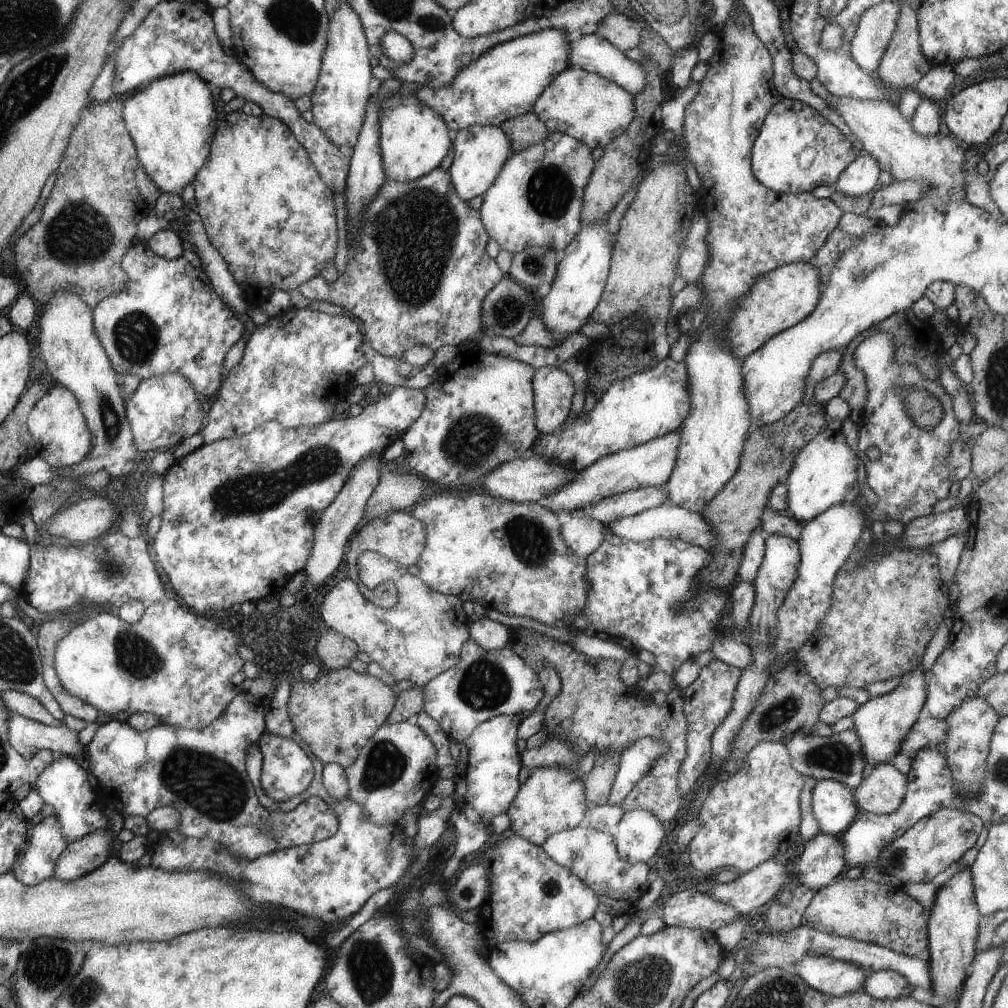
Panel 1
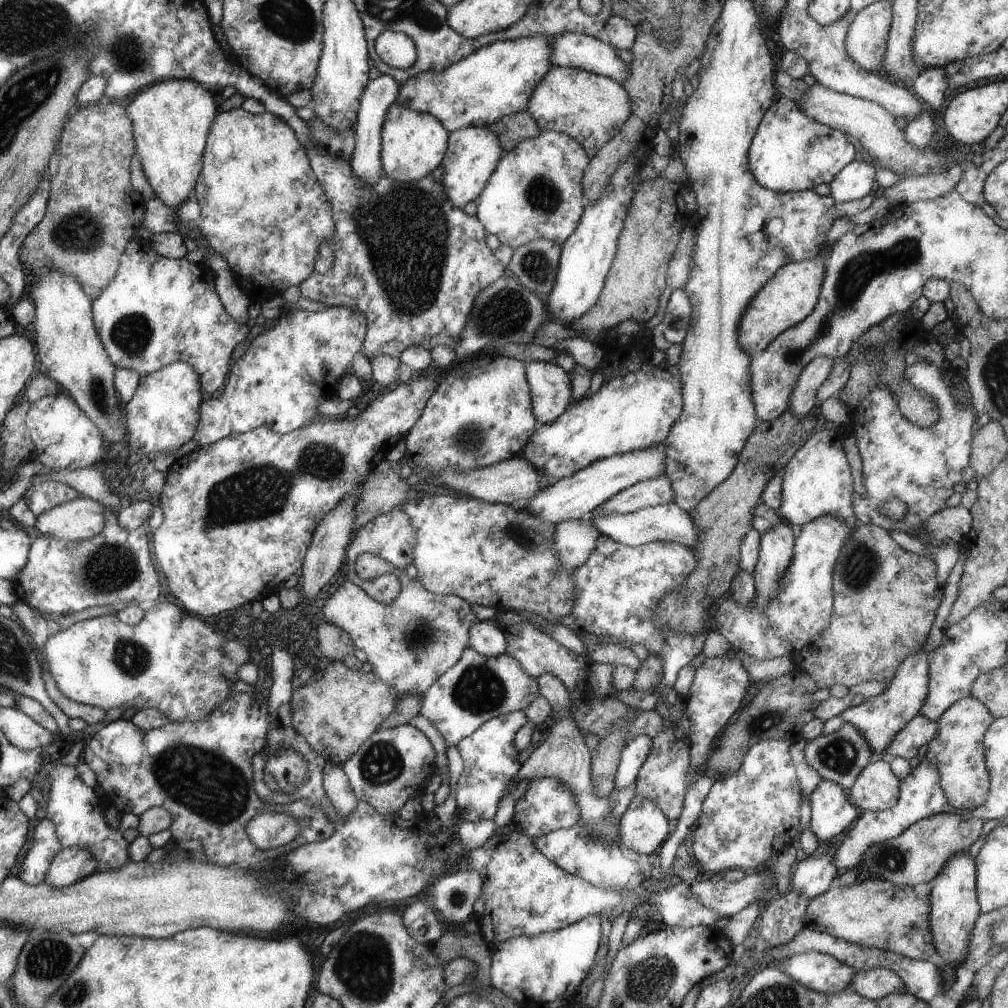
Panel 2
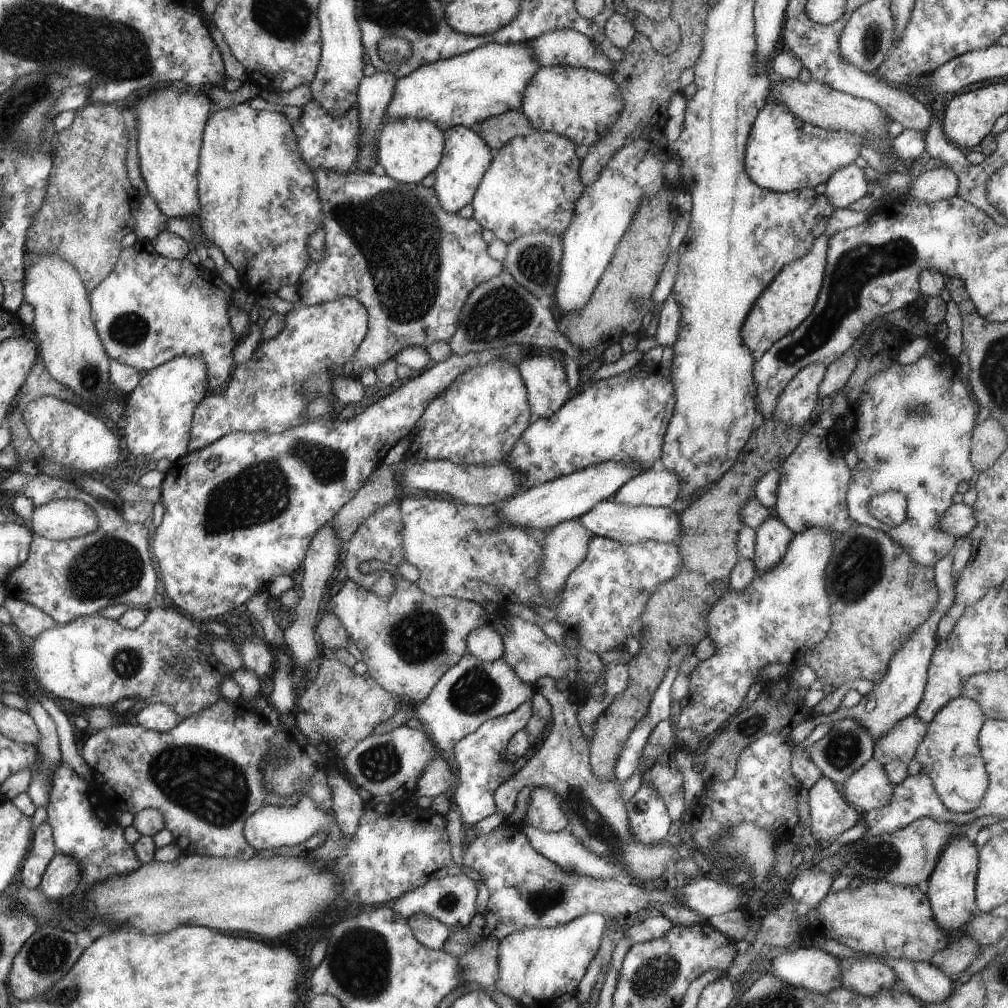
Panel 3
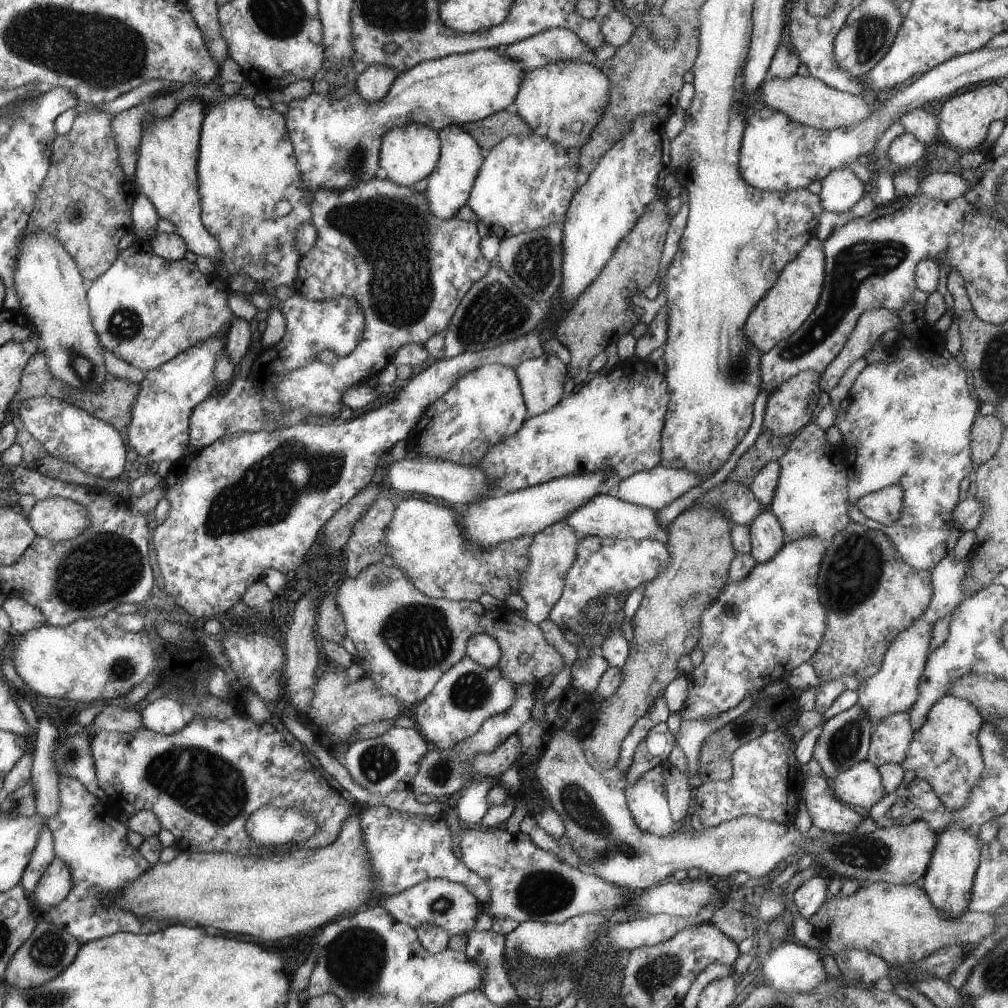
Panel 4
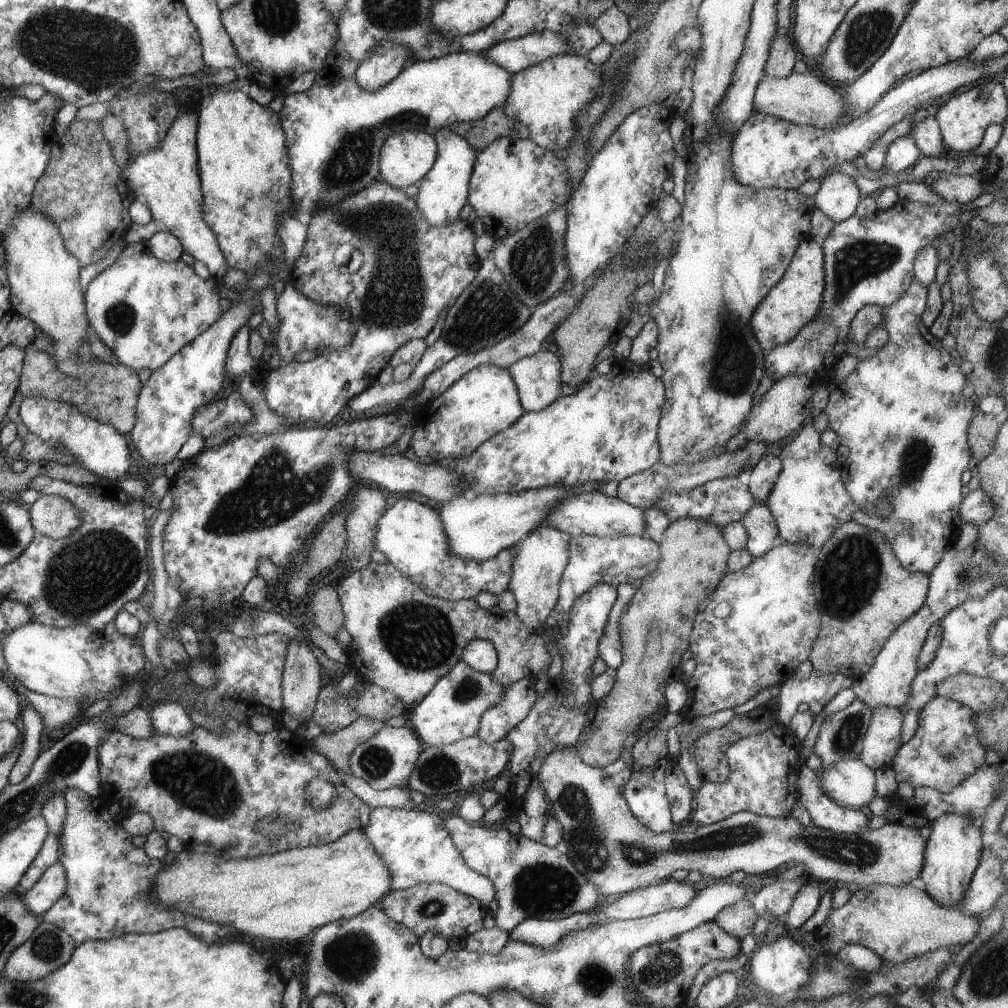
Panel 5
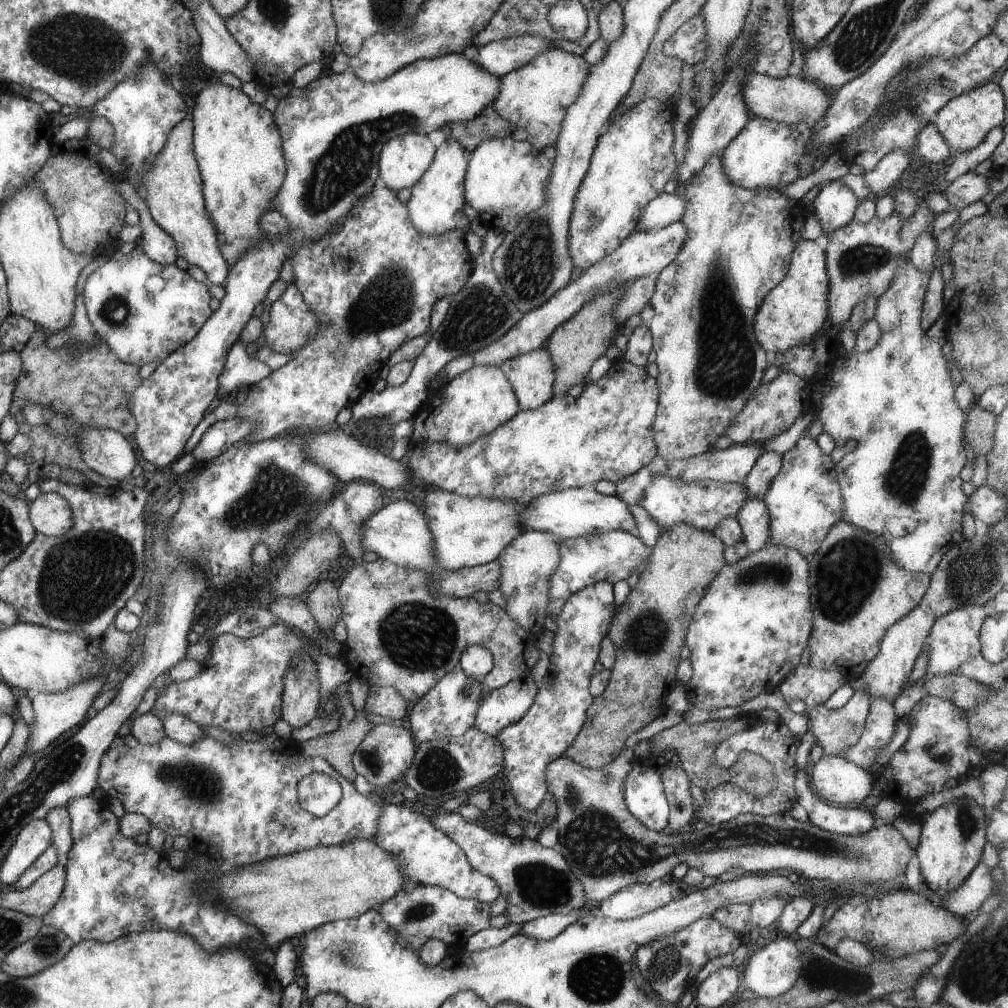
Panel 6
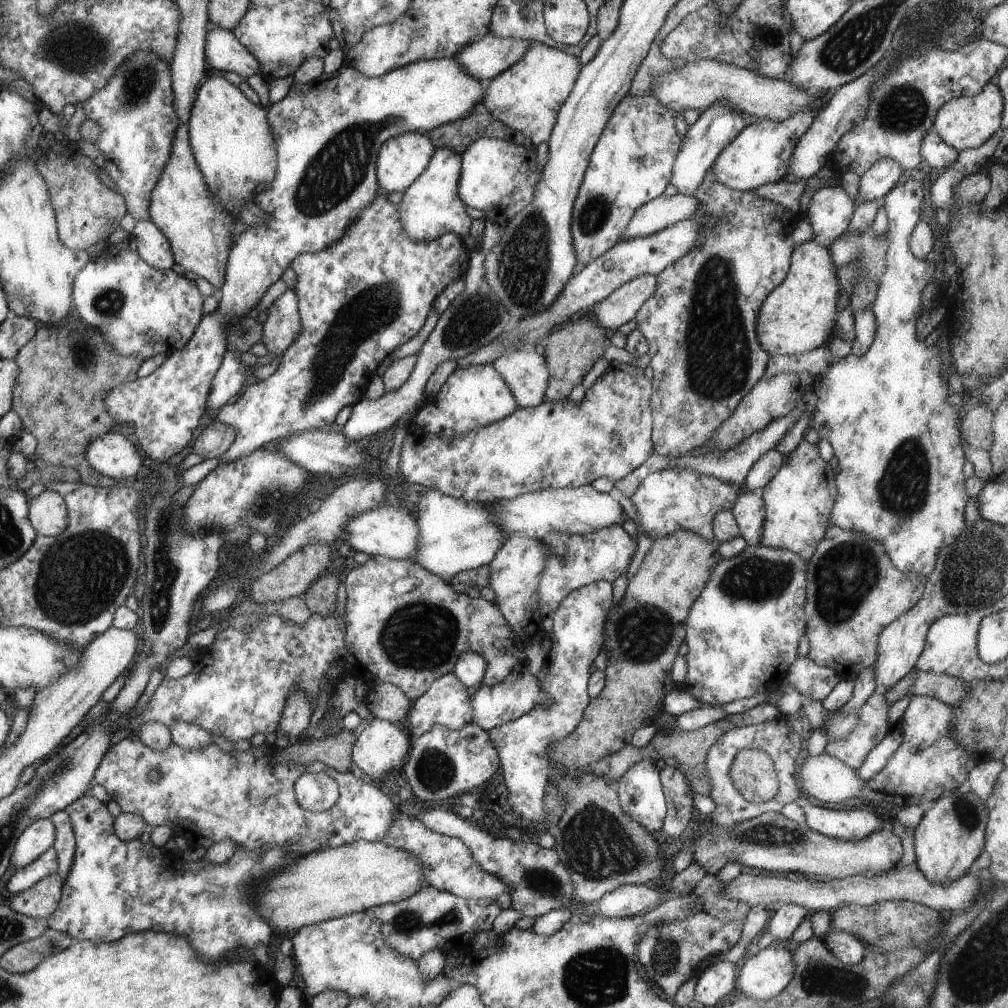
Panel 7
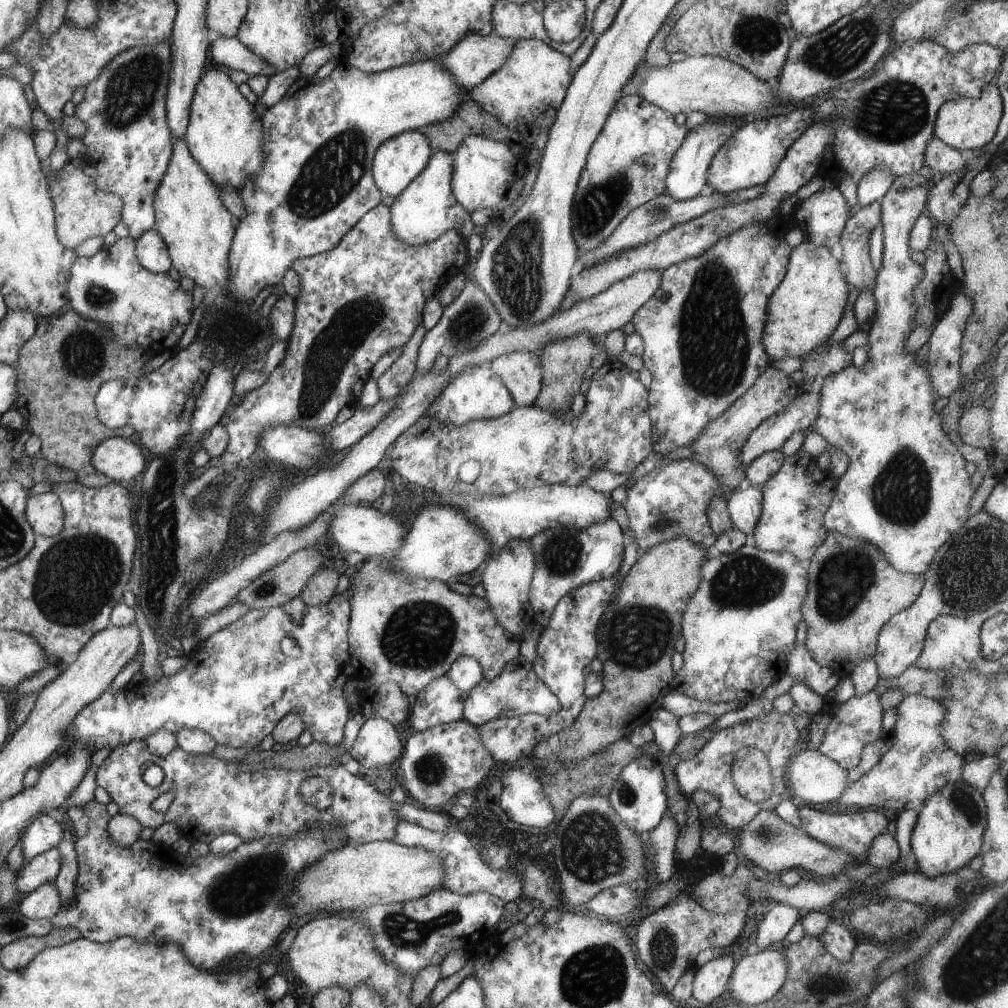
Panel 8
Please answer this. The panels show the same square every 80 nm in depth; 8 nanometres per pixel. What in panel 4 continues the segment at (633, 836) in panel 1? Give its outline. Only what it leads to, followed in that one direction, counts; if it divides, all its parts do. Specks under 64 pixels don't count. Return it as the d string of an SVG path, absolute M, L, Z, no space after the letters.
M659 765L644 772L624 790L636 826L655 836L667 836L677 828L666 797L662 767Z

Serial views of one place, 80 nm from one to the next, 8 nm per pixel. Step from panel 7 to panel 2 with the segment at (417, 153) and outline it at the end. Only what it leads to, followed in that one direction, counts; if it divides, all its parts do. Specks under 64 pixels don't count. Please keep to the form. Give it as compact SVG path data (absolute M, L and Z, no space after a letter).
M398 101L391 104L382 130L384 176L401 183L420 180L442 162L449 148L447 127L428 113L421 113Z

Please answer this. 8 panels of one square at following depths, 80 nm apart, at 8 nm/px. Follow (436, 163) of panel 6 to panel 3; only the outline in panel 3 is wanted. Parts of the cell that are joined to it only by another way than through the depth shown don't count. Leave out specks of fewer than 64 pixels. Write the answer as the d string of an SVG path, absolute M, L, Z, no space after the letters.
M455 126L443 131L446 138L446 152L439 168L435 170L435 188L441 207L451 213L458 211L466 204L471 204L485 172L492 162L493 152L486 139L475 128Z

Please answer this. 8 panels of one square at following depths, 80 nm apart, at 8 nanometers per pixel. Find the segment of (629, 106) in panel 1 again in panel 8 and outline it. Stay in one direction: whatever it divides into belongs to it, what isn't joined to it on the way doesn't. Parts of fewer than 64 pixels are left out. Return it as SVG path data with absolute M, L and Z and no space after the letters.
M536 39L515 41L508 60L484 82L472 87L469 98L477 102L488 114L496 117L510 130L528 134L528 140L551 127L558 107L567 93L573 77L570 57L552 48L548 42Z

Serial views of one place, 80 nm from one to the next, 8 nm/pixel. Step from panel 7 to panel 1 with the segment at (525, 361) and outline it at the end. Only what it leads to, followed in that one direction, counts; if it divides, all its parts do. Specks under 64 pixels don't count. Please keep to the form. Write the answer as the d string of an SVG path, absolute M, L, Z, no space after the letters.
M551 366L535 369L532 386L537 429L540 435L552 434L568 422L577 388L569 374Z

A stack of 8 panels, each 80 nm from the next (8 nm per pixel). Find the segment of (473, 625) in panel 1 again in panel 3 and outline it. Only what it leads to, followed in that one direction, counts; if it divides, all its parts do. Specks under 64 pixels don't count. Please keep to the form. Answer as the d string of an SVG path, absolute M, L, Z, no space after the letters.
M482 625L468 633L467 652L481 661L503 658L505 646L500 633L491 626Z

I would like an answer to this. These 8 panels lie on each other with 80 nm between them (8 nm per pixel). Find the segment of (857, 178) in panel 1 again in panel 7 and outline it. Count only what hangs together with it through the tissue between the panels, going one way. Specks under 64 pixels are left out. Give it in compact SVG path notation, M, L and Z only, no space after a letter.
M842 185L821 188L812 196L803 211L814 229L814 239L828 248L842 233L846 232L857 207L858 200L850 198Z

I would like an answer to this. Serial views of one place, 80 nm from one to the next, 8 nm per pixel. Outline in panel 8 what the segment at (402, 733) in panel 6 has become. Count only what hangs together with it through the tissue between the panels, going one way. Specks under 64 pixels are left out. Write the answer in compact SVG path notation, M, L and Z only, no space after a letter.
M372 716L365 720L359 730L349 758L364 768L382 768L399 760L403 750L404 745L395 724L382 717Z

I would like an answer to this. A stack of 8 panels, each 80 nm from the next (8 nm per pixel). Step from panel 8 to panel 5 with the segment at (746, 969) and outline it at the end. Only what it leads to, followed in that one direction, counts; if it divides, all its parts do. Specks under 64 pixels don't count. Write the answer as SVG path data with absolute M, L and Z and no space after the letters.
M781 935L773 943L762 946L752 953L750 963L745 967L750 971L752 982L760 988L761 994L770 998L799 994L800 988L808 984L810 980L810 968L812 958L806 954L804 946L794 942L792 938Z

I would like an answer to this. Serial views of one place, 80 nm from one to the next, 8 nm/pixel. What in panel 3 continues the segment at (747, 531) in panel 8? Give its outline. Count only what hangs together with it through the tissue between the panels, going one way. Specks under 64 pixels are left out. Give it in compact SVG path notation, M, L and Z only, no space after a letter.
M774 514L768 517L755 533L755 555L752 561L757 574L763 575L782 560L795 534Z

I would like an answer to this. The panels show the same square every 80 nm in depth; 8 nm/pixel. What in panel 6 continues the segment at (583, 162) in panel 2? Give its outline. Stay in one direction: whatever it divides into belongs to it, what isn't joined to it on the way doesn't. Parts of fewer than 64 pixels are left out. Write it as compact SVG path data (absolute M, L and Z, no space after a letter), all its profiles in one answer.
M512 137L484 139L469 156L464 185L465 201L478 212L480 217L486 219L491 227L498 228L504 234L513 232L520 216L529 215L532 211L544 206L546 186L552 169L553 160L549 160L546 155L542 156L528 141L518 141Z

